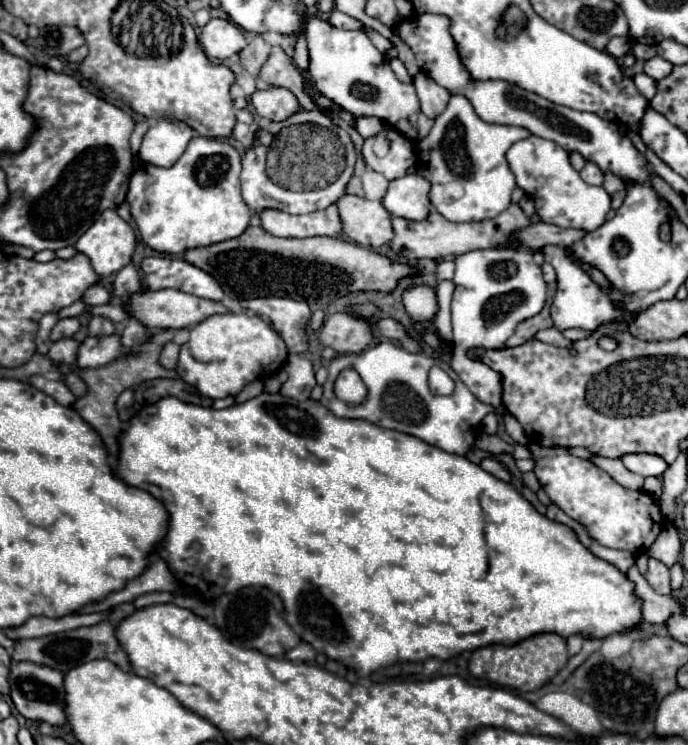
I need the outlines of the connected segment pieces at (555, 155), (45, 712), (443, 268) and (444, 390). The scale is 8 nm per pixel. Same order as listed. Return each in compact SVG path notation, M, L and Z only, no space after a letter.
M530 135L528 139L516 141L508 149L506 161L508 161L512 173L516 175L516 185L534 199L536 213L538 213L538 217L542 221L548 221L552 225L566 227L566 229L584 229L584 231L594 231L594 229L598 229L606 221L606 213L610 211L610 195L604 191L604 187L592 187L592 185L584 183L580 179L578 171L574 171L574 167L570 165L568 153L560 145L556 145L554 141Z
M28 661L12 663L10 665L10 675L8 681L12 681L10 689L10 699L18 713L30 721L46 721L50 725L64 725L66 715L64 715L64 681L62 673L58 669L48 669L46 665L32 665Z
M444 259L438 263L436 267L436 277L442 281L442 279L452 279L454 277L454 261L452 259Z
M432 367L430 369L428 385L430 385L430 391L434 395L452 395L454 393L454 381L440 367Z

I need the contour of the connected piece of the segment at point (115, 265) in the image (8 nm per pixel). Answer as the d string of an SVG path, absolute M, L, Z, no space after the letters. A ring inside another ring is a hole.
M104 211L74 247L90 259L100 277L108 277L132 261L134 241L132 227L116 211Z

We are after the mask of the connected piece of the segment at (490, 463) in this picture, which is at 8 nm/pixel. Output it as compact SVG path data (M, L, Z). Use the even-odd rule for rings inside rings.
M482 459L482 463L480 463L480 467L484 469L484 471L488 471L488 473L492 473L494 477L498 477L498 479L502 479L502 481L510 481L510 473L496 461L496 459Z

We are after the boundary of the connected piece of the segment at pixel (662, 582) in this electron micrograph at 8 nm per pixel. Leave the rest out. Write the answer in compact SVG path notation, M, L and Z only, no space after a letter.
M650 559L648 561L648 573L646 573L646 581L650 583L652 589L656 589L658 593L664 593L668 595L672 589L670 589L670 571L664 563L656 561L656 559Z

